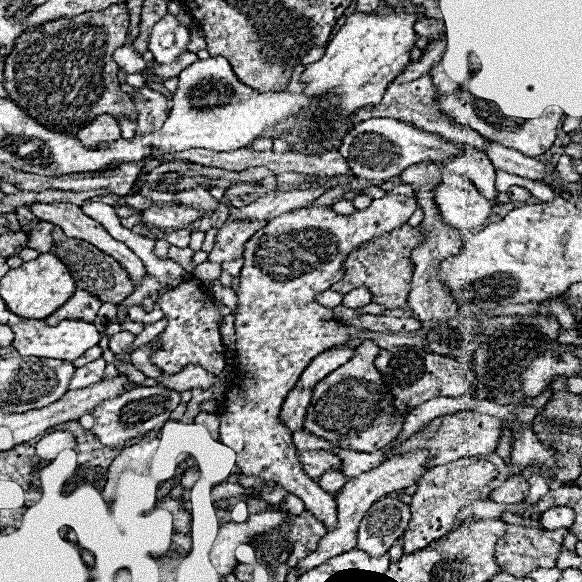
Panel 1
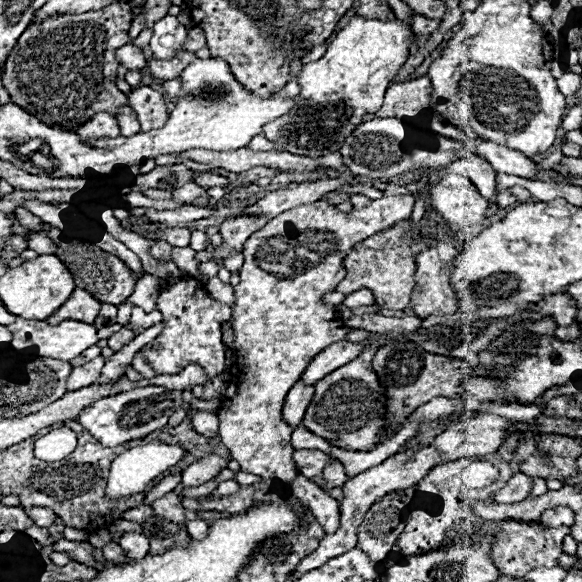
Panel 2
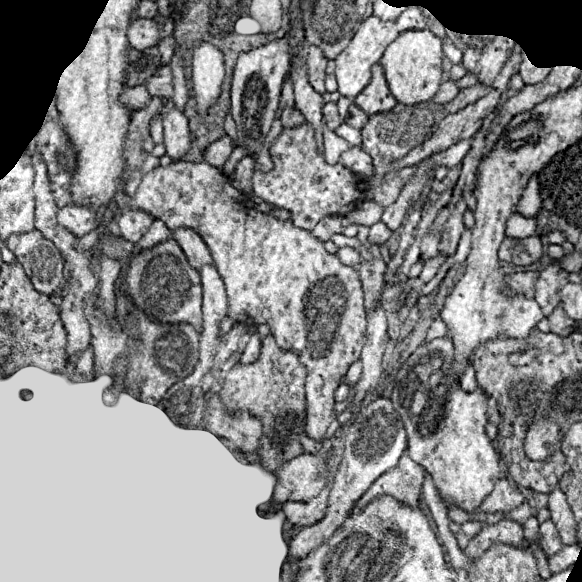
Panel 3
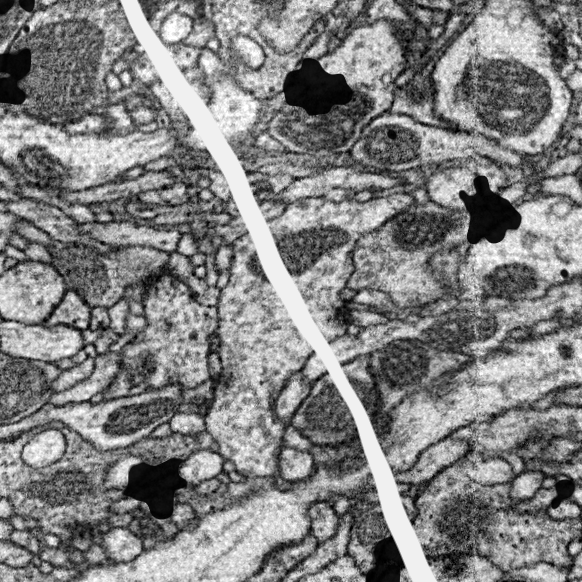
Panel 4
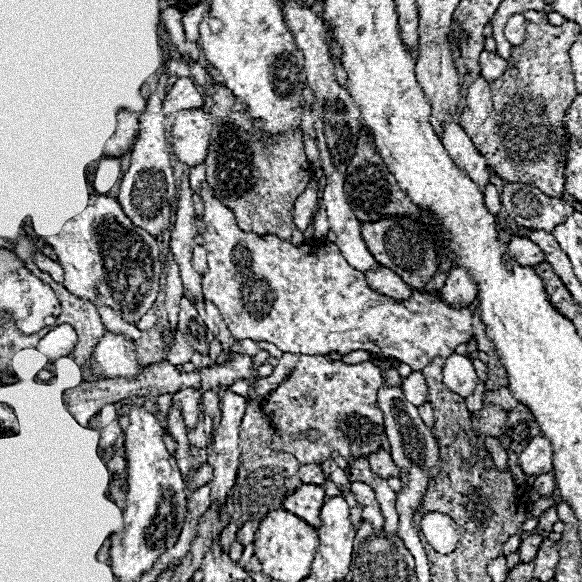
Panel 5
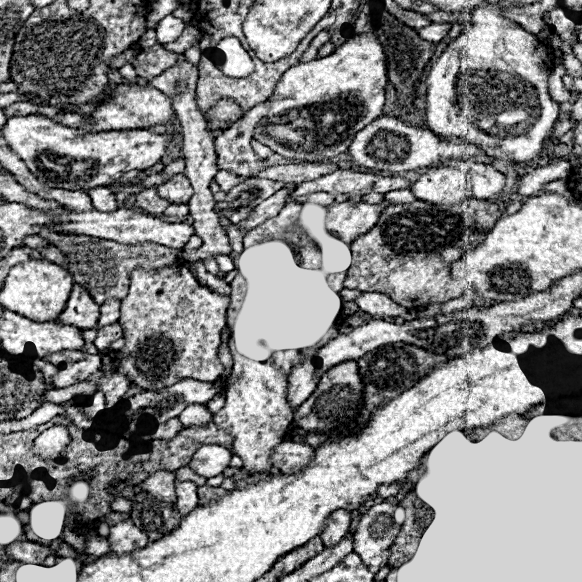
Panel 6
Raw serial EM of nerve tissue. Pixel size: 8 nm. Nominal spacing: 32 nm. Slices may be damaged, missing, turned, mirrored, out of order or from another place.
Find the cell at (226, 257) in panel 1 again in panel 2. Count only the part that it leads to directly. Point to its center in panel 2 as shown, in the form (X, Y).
(234, 232)

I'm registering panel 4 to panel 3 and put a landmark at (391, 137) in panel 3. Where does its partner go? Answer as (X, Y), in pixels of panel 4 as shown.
(99, 279)

